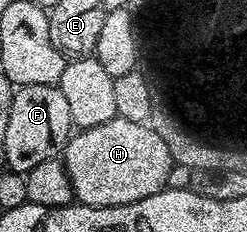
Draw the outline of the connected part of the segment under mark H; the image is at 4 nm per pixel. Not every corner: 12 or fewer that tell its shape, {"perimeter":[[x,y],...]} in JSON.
{"perimeter":[[120,117],[70,134],[63,162],[83,207],[166,190],[173,154]]}

